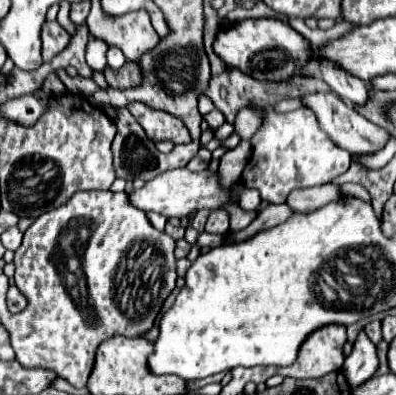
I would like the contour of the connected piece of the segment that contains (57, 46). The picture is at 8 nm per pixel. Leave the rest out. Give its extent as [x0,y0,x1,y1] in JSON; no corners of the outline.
[41,22,71,62]

